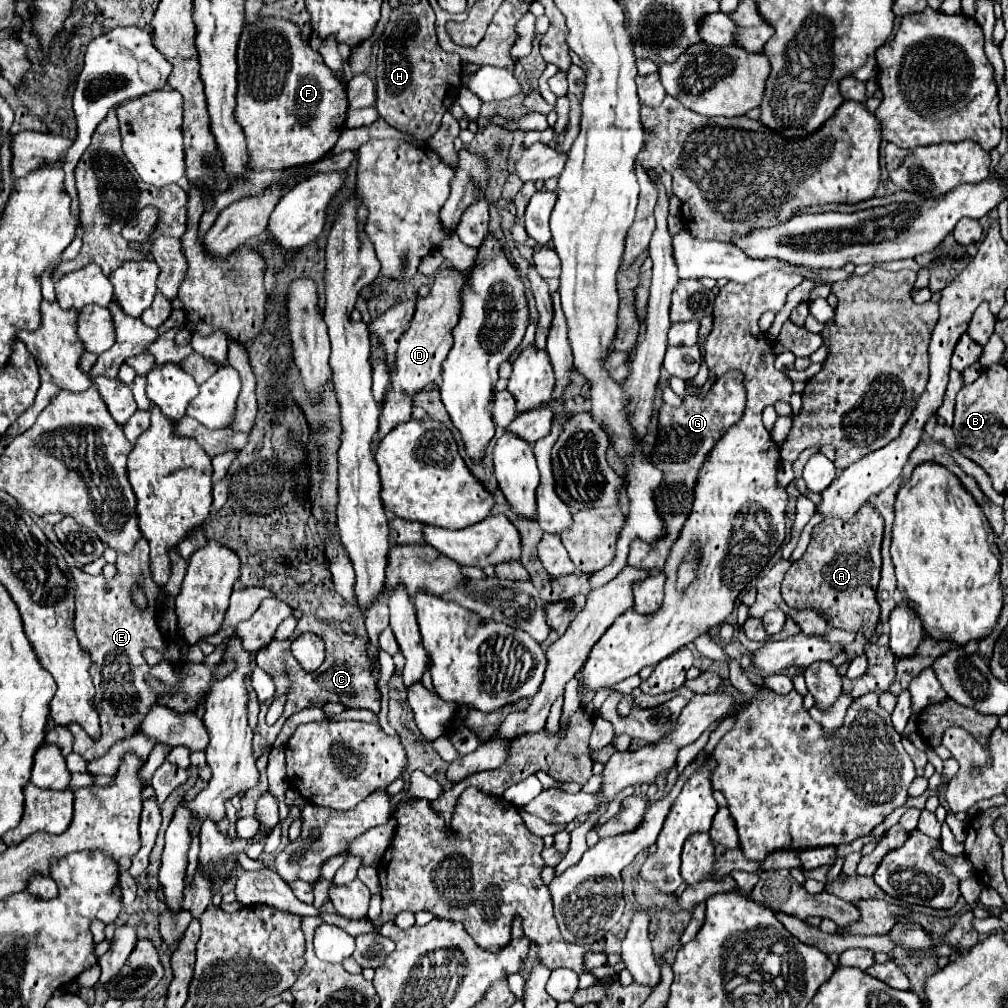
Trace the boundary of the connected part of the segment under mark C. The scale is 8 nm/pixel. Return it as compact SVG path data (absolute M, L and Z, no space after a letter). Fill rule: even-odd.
M304 615L304 617L298 621L298 627L296 627L296 631L292 633L292 637L288 637L288 639L284 639L284 641L274 639L274 641L268 643L264 649L260 649L260 651L256 653L256 663L258 663L260 669L264 669L266 673L272 675L272 679L274 679L274 683L276 683L276 695L274 695L274 697L286 693L288 687L292 687L292 693L290 693L290 697L288 697L288 701L286 701L286 705L284 705L284 713L280 715L280 719L278 719L274 725L268 725L268 723L266 723L266 713L268 707L270 707L270 703L272 703L272 699L260 705L258 731L256 731L256 735L254 735L254 753L256 753L256 757L260 757L264 745L272 745L272 743L274 743L274 739L276 739L276 735L280 733L284 721L286 721L290 715L294 715L294 713L298 713L298 711L302 711L302 709L306 709L306 707L312 707L312 705L322 707L322 705L326 705L328 701L338 701L338 703L344 703L346 707L364 707L364 709L370 709L370 711L378 713L378 711L380 711L380 691L378 691L374 679L370 677L370 663L368 663L368 657L366 657L366 651L364 651L364 649L376 649L376 647L374 647L372 643L366 643L366 641L358 639L358 637L346 635L346 633L342 633L340 629L330 627L328 623L322 623L322 621L316 619L314 615ZM306 631L310 631L310 633L314 633L314 635L318 635L318 637L328 637L326 659L324 659L324 663L318 667L318 671L314 671L314 673L304 671L304 669L298 665L298 661L292 657L292 653L290 653L290 643L296 639L296 635L306 633Z

